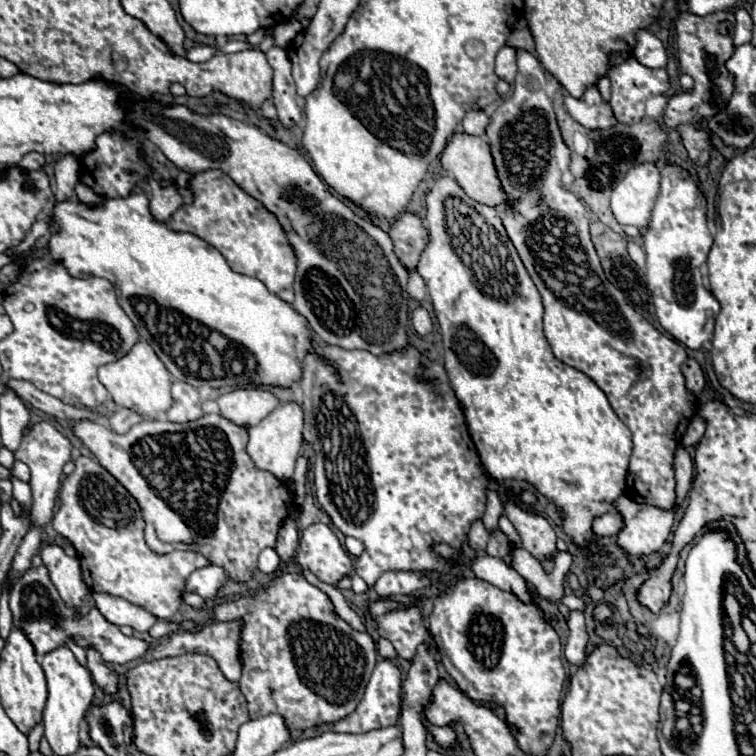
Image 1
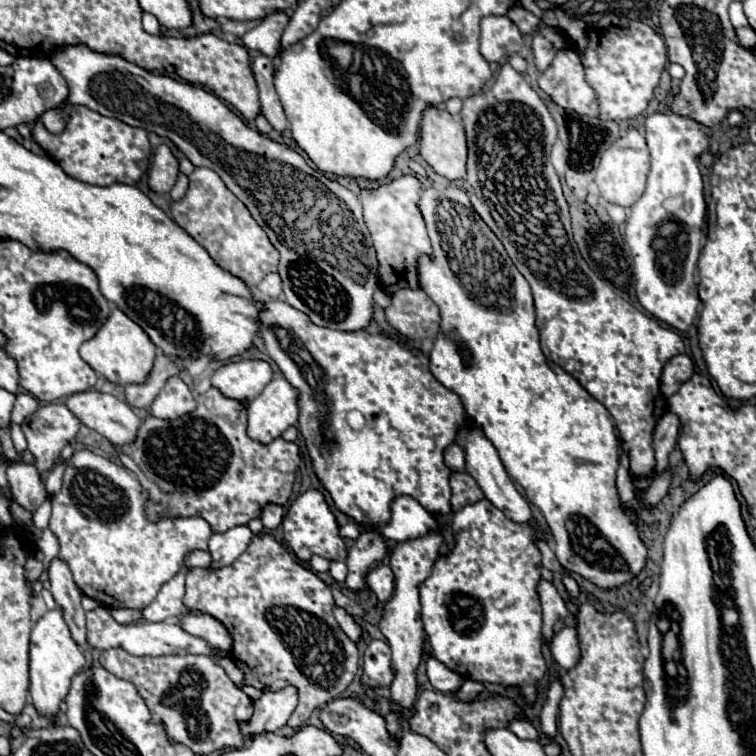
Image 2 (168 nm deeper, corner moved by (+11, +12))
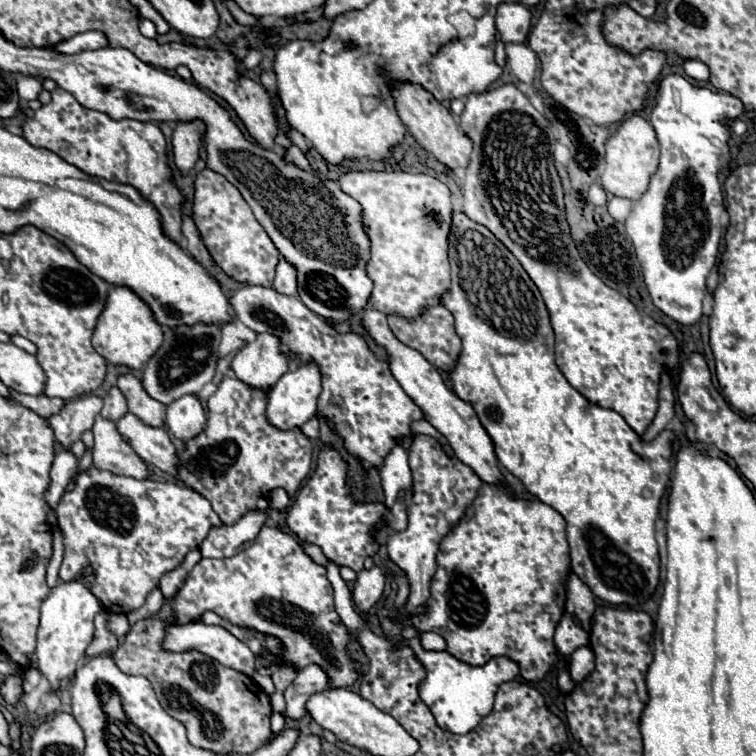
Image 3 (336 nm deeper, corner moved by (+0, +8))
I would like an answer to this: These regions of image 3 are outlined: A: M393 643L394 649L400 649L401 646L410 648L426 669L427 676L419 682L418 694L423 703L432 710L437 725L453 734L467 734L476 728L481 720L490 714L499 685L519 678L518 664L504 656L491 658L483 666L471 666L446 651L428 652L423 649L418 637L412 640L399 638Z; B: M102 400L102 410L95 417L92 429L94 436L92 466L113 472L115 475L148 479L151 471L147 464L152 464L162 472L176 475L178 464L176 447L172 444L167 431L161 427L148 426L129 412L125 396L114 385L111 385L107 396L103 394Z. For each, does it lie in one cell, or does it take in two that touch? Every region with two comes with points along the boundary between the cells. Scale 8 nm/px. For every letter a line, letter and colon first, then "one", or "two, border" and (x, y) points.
A: one
B: two, border (127, 410), (116, 421), (115, 427), (118, 434), (147, 463)

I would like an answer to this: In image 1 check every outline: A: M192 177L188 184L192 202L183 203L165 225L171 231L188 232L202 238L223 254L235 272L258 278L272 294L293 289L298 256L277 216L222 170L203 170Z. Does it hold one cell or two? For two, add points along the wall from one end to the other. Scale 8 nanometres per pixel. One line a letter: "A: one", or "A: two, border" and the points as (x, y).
A: one

